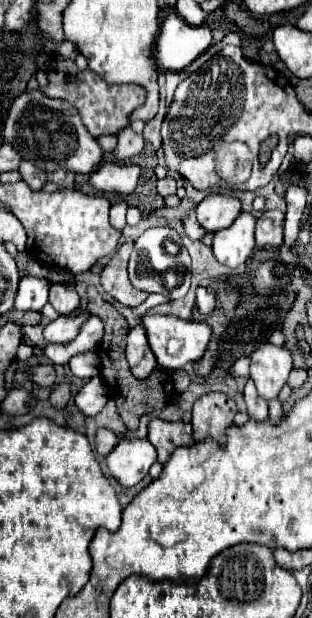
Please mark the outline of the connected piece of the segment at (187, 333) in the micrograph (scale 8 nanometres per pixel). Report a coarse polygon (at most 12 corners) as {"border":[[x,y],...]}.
{"border":[[167,315],[141,323],[159,367],[199,361],[211,339],[205,323]]}

